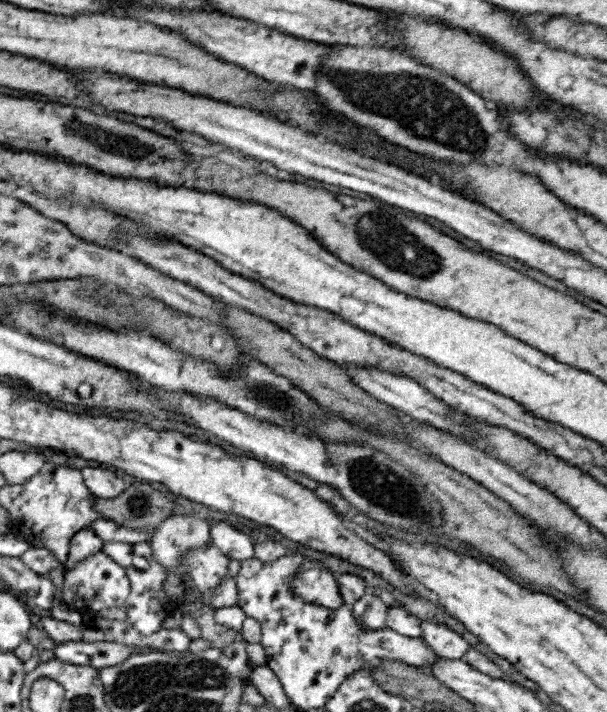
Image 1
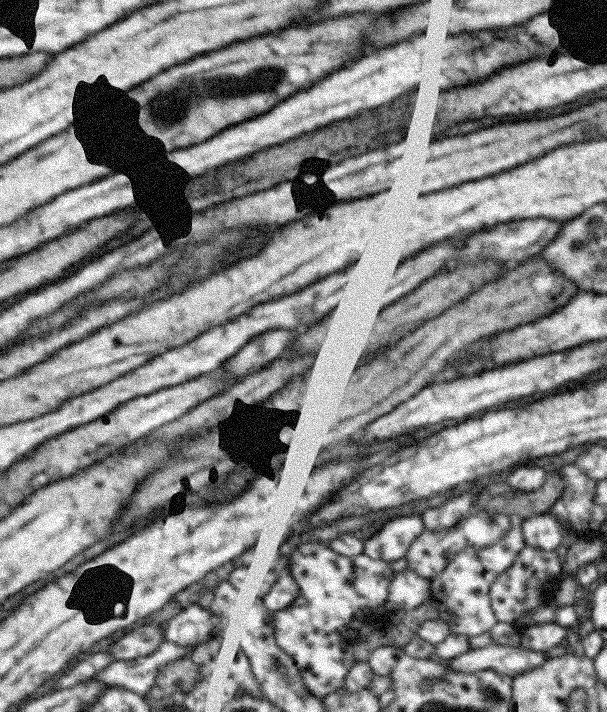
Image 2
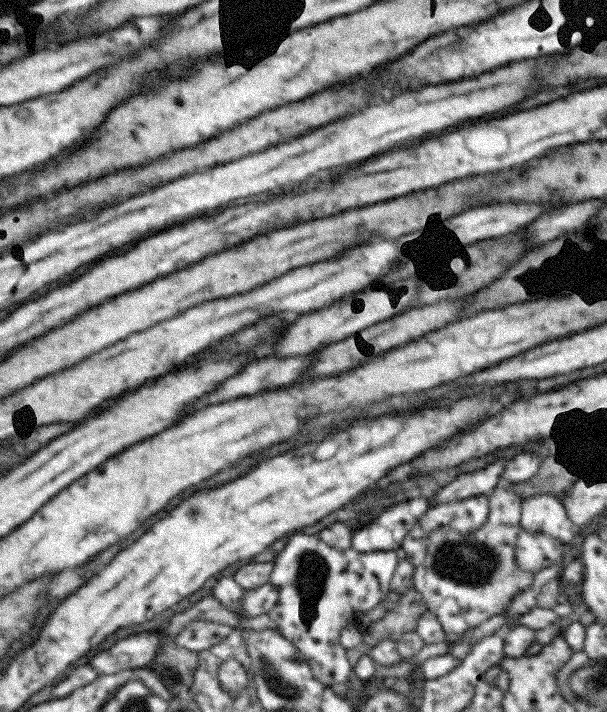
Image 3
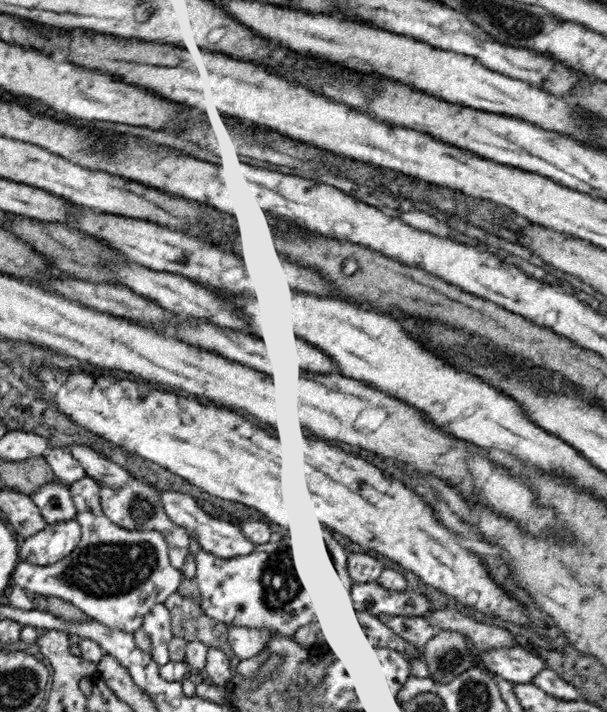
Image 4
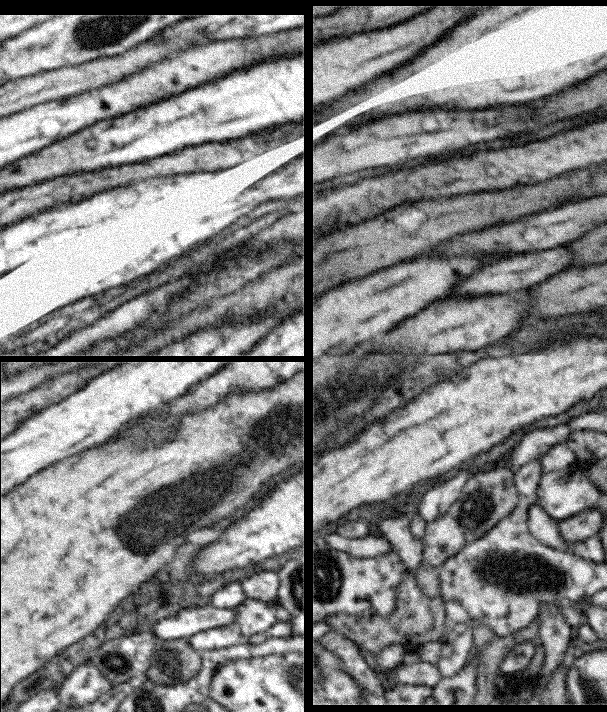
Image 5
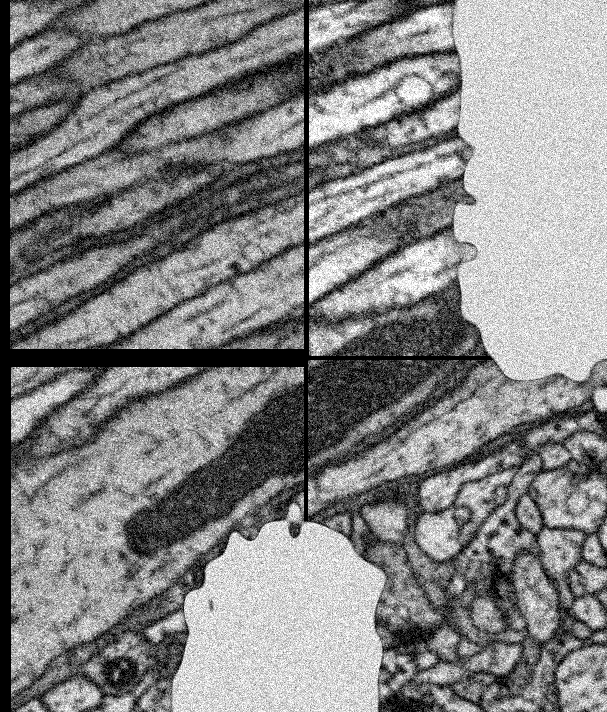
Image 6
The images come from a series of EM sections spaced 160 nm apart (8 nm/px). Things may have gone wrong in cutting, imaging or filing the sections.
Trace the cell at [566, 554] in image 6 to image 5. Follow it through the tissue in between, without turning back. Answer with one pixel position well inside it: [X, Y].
[573, 530]

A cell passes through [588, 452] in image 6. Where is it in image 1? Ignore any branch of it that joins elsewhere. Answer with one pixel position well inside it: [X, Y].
[18, 468]

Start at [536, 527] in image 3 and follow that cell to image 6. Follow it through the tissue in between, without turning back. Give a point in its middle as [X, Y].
[573, 498]

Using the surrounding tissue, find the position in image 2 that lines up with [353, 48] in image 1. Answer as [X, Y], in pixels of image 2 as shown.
[246, 46]

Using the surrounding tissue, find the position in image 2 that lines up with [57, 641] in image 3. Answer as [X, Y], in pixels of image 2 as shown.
[43, 637]

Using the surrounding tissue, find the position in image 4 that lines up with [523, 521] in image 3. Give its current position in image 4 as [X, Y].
[75, 524]

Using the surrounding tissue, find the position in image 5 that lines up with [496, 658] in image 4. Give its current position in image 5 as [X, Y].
[121, 672]

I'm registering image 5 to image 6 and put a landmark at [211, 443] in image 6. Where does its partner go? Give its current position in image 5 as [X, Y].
[205, 447]

